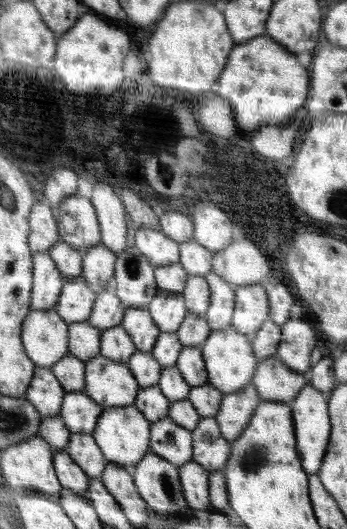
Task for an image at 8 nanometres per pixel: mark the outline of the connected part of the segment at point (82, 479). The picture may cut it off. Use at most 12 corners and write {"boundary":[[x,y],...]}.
{"boundary":[[65,449],[53,466],[63,489],[87,495],[90,479]]}

